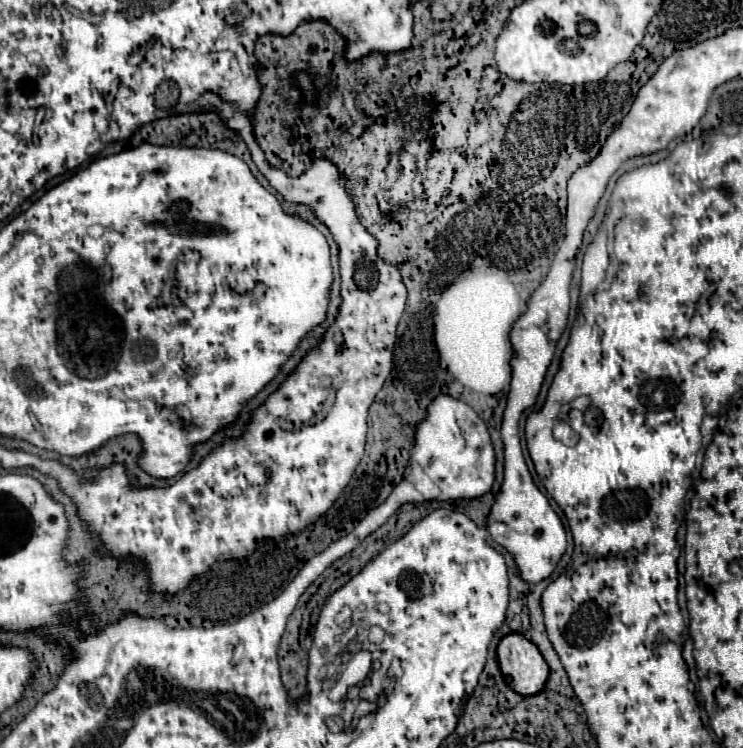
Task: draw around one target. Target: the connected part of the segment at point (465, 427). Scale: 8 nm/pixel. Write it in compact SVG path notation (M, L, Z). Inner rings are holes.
M444 394L430 404L430 416L422 424L418 424L418 436L414 444L414 452L410 454L412 464L420 464L422 468L428 466L428 476L432 482L438 484L442 490L442 500L460 500L460 498L480 498L484 496L496 478L496 452L488 434L484 420L464 402Z

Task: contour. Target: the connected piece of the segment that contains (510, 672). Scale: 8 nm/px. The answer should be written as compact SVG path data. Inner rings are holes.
M508 634L498 644L498 664L510 684L522 696L538 694L548 680L548 664L540 650L522 634Z

